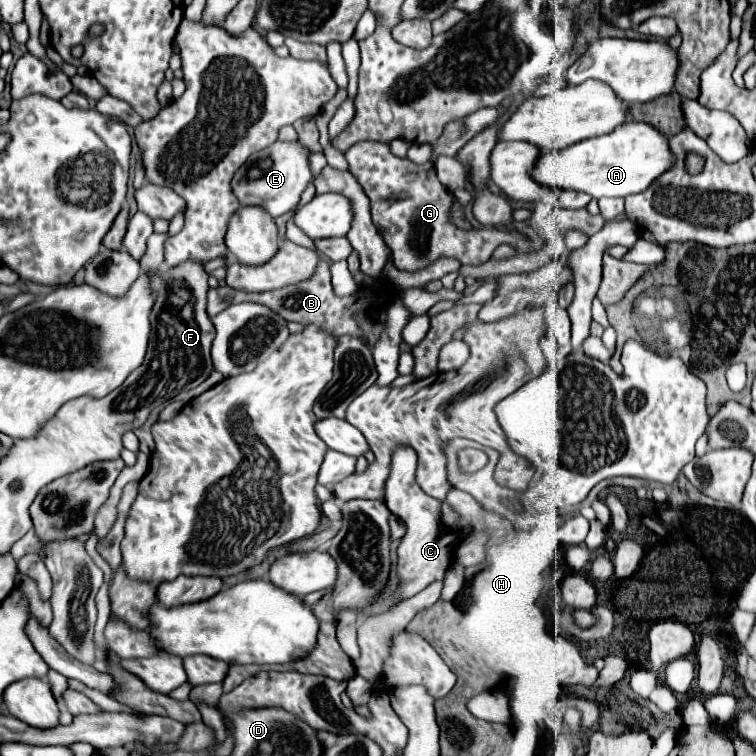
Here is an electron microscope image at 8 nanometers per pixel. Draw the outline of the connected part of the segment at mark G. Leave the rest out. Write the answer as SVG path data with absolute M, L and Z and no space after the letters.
M359 142L345 152L351 174L361 184L363 192L371 200L371 216L379 234L393 252L395 266L405 272L417 272L431 266L439 258L455 258L463 266L479 266L487 262L499 244L511 244L519 252L533 250L519 232L481 228L463 230L451 222L451 208L455 204L453 194L443 188L435 174L433 162L415 164L409 158L397 158L391 154L389 144Z

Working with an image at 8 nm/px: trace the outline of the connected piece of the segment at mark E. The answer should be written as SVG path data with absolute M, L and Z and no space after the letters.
M275 142L265 150L251 154L249 160L235 172L231 180L231 190L239 200L239 204L265 208L273 218L291 212L297 206L301 192L307 188L311 180L307 154L309 150L305 150L299 142L293 142L293 144Z

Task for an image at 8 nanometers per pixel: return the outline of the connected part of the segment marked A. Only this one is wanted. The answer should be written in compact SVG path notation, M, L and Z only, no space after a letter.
M625 122L607 136L587 138L563 150L553 150L539 158L533 178L541 184L559 190L577 190L593 198L629 196L647 190L659 174L665 174L675 164L675 154L669 148L669 138L643 122Z

